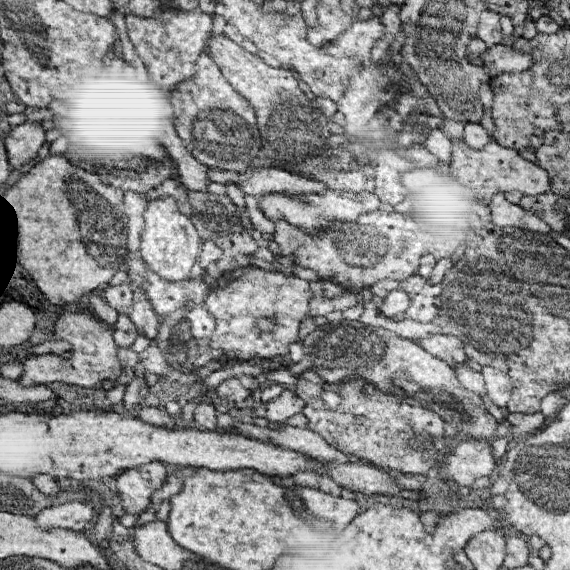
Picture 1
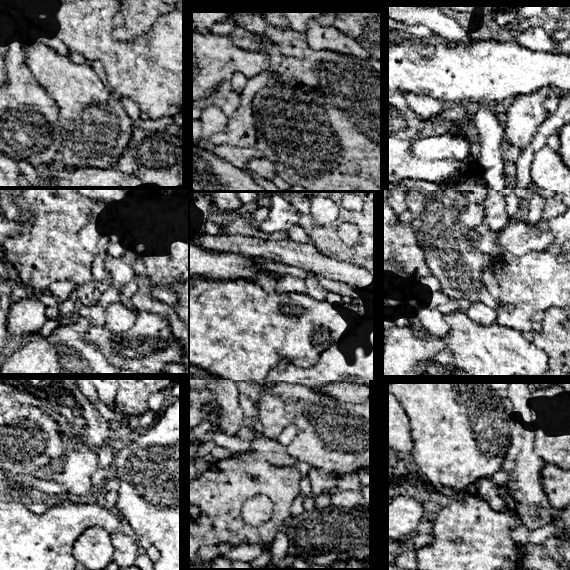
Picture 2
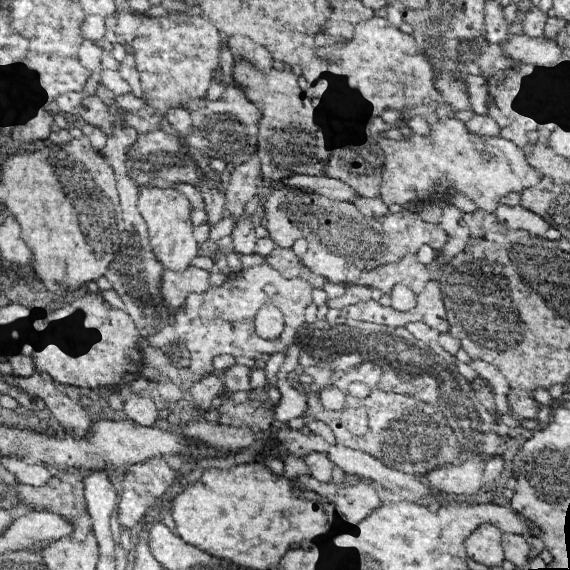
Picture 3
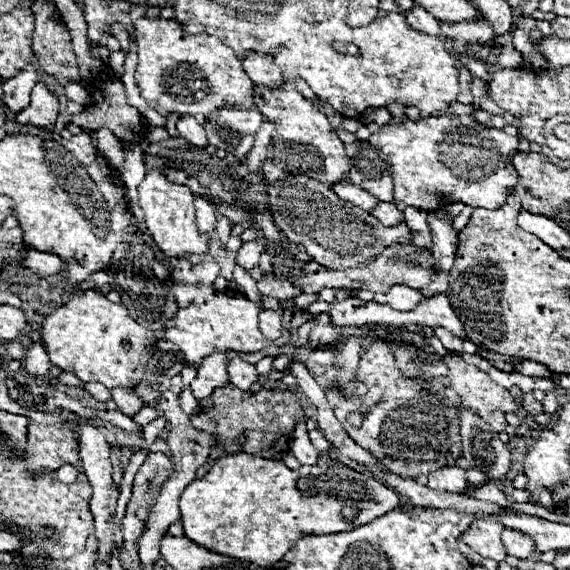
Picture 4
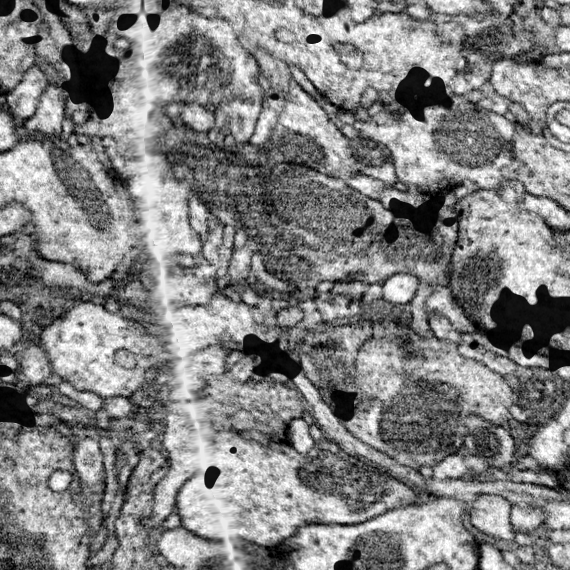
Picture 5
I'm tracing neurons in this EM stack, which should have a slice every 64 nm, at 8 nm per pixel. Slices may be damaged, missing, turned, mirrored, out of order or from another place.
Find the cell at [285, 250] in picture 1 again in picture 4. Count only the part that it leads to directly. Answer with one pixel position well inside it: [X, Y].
[338, 235]

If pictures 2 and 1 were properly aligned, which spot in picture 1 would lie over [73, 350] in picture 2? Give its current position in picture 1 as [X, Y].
[76, 167]

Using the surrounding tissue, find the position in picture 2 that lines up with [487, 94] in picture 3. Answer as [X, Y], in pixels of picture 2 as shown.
[490, 278]

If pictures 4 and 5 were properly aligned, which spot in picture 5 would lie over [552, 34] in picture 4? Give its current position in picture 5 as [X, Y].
[552, 22]

